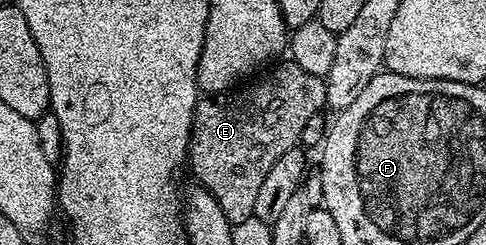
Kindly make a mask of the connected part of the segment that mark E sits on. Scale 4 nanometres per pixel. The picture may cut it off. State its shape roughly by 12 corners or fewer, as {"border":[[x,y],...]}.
{"border":[[297,67],[199,96],[188,169],[238,225],[327,108]]}

